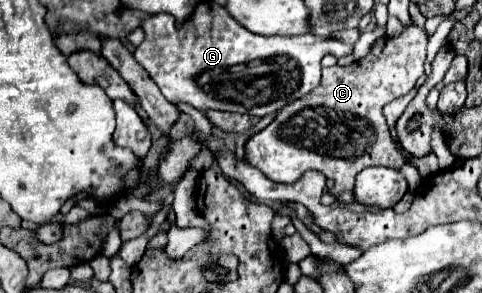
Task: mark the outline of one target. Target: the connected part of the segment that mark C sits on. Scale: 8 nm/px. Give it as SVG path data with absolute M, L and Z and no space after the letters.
M410 26L396 38L378 40L366 58L346 68L322 68L322 82L314 92L284 106L270 126L246 142L246 162L282 184L294 184L306 170L318 170L332 180L332 196L354 190L354 176L368 166L400 168L404 158L390 138L382 108L416 86L424 74L426 42L426 32Z

